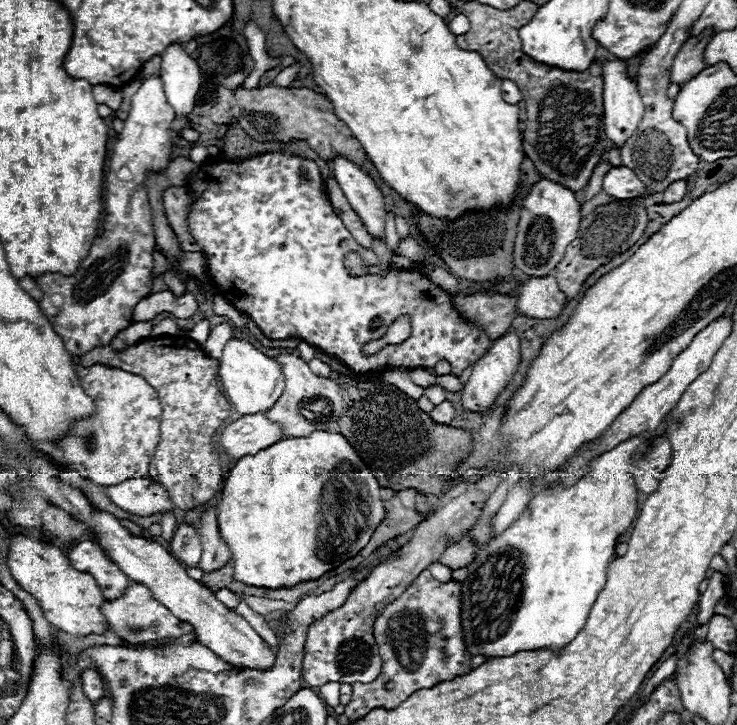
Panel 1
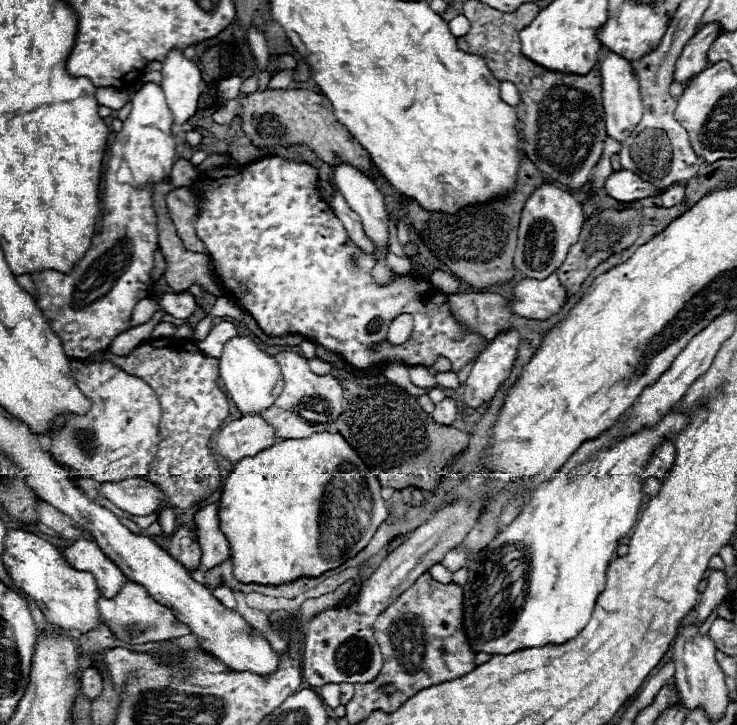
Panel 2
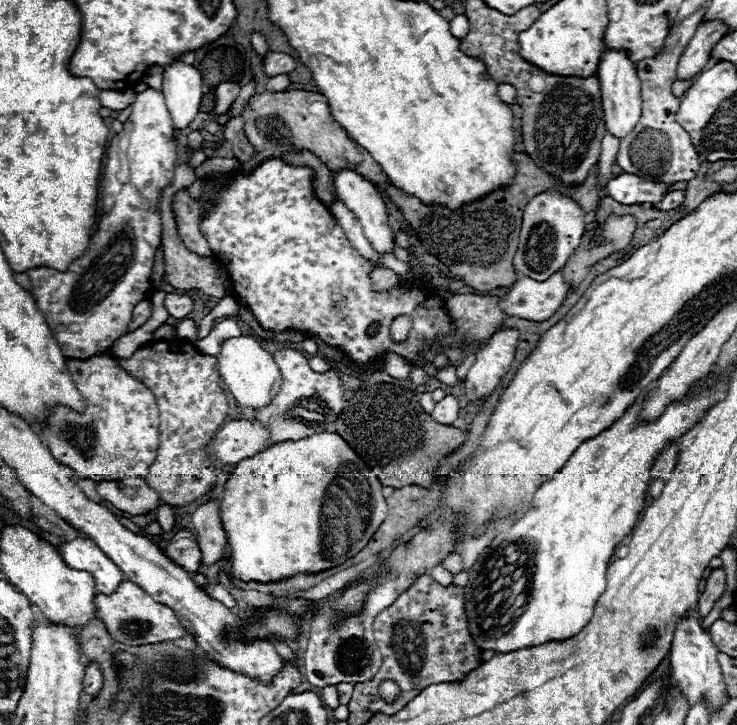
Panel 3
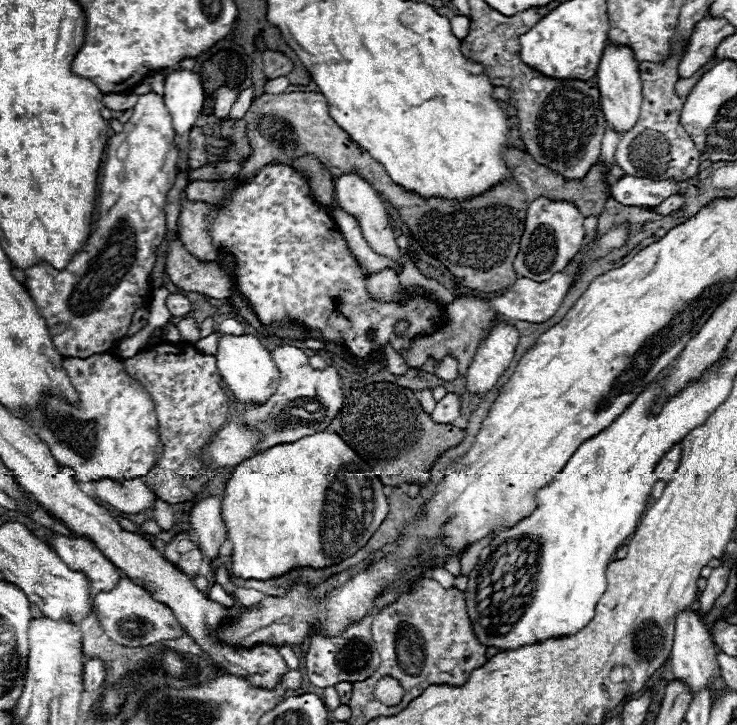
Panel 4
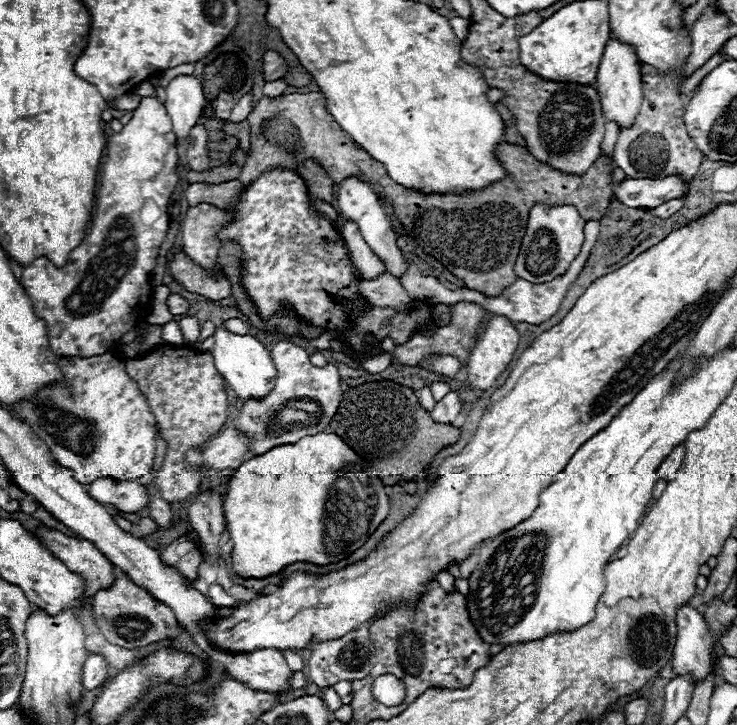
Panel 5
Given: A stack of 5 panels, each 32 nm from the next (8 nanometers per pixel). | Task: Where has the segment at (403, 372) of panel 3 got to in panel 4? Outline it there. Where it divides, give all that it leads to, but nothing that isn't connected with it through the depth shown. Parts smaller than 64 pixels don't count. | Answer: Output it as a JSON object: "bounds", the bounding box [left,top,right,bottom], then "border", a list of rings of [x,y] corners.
{"bounds":[382,344,410,376],"border":[[[386,344],[382,352],[384,352],[384,356],[387,360],[386,369],[390,370],[392,374],[397,375],[397,376],[404,375],[406,373],[406,370],[410,368],[406,364],[406,362],[404,362],[401,356],[397,354],[396,350],[394,350],[392,346],[390,346],[390,344]]]}

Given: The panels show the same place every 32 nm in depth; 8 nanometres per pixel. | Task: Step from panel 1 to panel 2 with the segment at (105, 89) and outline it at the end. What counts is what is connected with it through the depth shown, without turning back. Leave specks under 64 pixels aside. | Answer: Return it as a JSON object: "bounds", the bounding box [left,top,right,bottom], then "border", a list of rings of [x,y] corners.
{"bounds":[96,88,130,110],"border":[[[98,88],[96,90],[96,100],[102,106],[108,106],[112,110],[120,110],[124,104],[130,102],[130,94],[126,92],[116,92],[114,88]]]}

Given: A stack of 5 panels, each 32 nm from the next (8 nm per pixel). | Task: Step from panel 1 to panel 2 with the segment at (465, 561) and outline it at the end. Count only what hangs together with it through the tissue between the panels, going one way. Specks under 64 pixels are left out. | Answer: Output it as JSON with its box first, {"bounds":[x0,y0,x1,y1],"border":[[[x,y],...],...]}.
{"bounds":[442,548,466,572],"border":[[[454,548],[454,550],[450,550],[446,556],[444,556],[444,560],[442,560],[442,564],[450,570],[450,572],[456,572],[456,570],[460,570],[460,568],[464,568],[466,566],[466,554],[462,552],[462,550],[458,550],[458,548]]]}

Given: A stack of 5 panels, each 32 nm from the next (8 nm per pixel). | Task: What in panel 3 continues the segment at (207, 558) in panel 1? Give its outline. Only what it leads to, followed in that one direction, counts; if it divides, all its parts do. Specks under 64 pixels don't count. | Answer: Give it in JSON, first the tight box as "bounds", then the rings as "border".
{"bounds":[192,500,226,566],"border":[[[220,500],[202,502],[192,514],[192,526],[196,530],[196,542],[202,550],[202,562],[210,566],[220,560],[226,544],[226,532],[220,518]]]}

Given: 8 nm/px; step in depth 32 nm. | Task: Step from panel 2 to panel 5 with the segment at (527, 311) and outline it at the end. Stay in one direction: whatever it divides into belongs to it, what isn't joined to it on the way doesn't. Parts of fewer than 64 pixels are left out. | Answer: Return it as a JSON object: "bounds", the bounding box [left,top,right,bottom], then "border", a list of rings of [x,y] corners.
{"bounds":[482,220,599,324],"border":[[[588,220],[586,221],[584,232],[585,232],[585,241],[582,246],[582,250],[580,252],[580,256],[572,262],[572,266],[570,266],[570,270],[564,274],[564,276],[560,276],[560,278],[556,278],[556,280],[552,280],[552,282],[546,282],[546,284],[532,284],[532,282],[528,282],[528,280],[524,280],[524,278],[516,278],[508,288],[504,288],[502,293],[498,298],[494,298],[494,300],[490,300],[490,298],[484,298],[482,300],[482,304],[490,310],[490,312],[494,312],[494,314],[502,314],[502,316],[508,316],[512,322],[528,322],[528,324],[542,324],[542,322],[546,322],[546,320],[550,320],[556,312],[558,312],[558,308],[560,308],[560,304],[562,304],[562,300],[564,300],[564,294],[566,294],[566,290],[568,290],[568,286],[576,280],[576,276],[580,274],[580,270],[582,270],[582,266],[584,266],[584,262],[588,260],[588,254],[590,254],[590,250],[592,250],[595,245],[598,235],[599,235],[599,222],[596,220]]]}

